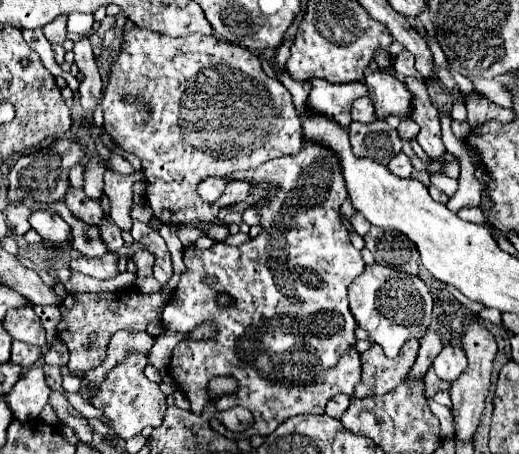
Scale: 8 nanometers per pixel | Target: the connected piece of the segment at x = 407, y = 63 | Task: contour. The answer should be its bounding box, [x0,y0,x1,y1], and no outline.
[394,50,420,78]

